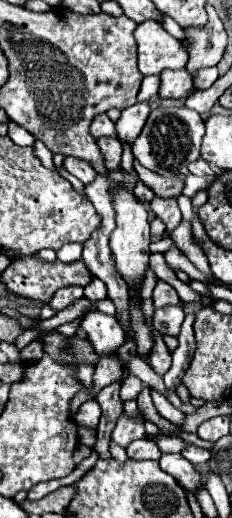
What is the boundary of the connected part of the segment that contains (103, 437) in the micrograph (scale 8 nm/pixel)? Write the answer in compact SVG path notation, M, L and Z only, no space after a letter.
M121 382L109 384L97 396L97 402L99 402L103 414L101 414L101 420L97 426L97 441L93 450L103 460L111 460L111 452L109 451L111 432L113 432L119 416L123 414L123 402L119 398L119 388L121 388Z

